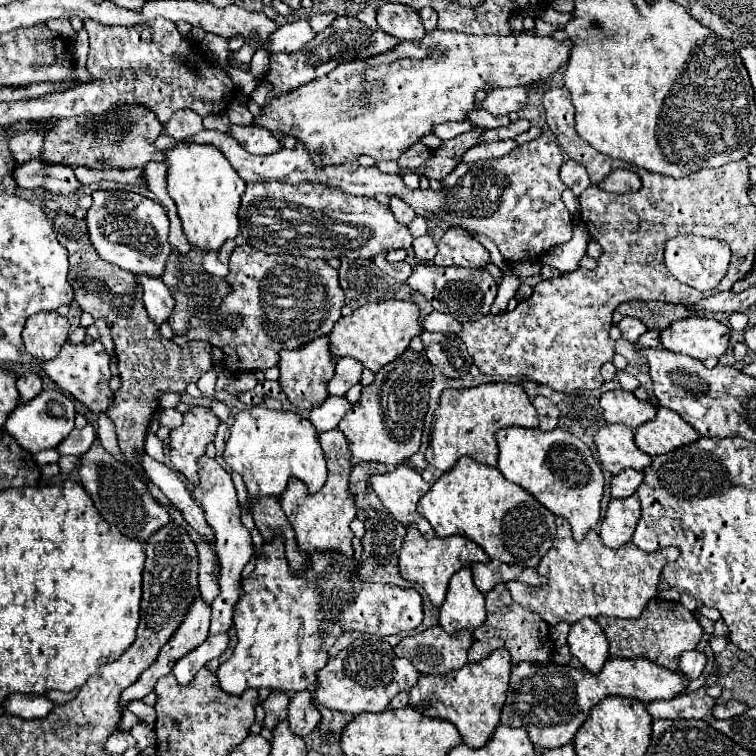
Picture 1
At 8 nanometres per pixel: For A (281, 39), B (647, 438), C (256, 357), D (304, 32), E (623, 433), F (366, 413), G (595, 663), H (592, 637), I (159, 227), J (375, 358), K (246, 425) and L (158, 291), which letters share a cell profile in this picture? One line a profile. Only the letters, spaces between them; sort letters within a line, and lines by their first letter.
A D
B
C
E
F
G H
I
J
K
L

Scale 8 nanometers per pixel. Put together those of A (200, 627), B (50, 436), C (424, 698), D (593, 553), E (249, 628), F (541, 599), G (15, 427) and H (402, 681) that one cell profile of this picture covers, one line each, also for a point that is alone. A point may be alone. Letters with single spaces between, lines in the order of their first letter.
A
B G
C
D F
E
H

